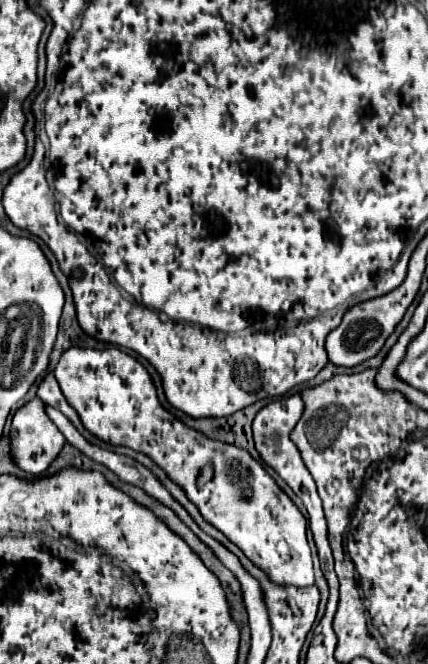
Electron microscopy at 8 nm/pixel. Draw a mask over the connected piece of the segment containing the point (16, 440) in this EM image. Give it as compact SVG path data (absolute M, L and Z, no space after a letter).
M33 398L31 402L27 402L23 408L19 408L15 412L9 438L11 438L11 460L23 472L33 474L33 476L45 472L51 466L51 462L59 456L59 452L65 444L65 438L61 438L61 432L57 430L57 426L53 426L53 422L49 422L49 418L43 410L43 402L39 398Z

